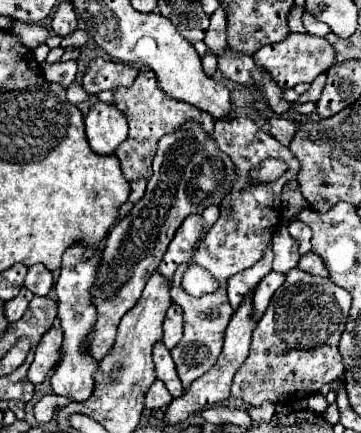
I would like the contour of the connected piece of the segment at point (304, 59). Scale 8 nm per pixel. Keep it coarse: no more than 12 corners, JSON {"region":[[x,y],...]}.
{"region":[[290,33],[254,63],[288,89],[334,63],[324,37]]}

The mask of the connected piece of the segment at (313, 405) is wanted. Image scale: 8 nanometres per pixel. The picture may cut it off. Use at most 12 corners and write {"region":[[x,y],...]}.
{"region":[[314,393],[306,399],[308,409],[324,413],[328,407],[326,397]]}

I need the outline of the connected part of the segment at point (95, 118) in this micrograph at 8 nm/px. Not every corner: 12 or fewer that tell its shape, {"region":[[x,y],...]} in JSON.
{"region":[[98,101],[86,115],[92,151],[112,155],[128,137],[116,105]]}

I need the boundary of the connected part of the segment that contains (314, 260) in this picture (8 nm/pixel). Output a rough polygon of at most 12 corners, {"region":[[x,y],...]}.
{"region":[[316,253],[300,259],[298,267],[310,275],[328,277],[328,269]]}

